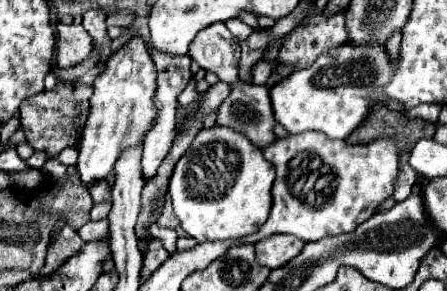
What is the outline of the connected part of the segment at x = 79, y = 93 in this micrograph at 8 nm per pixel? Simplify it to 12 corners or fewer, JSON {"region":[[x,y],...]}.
{"region":[[59,81],[21,105],[21,127],[49,157],[81,139],[91,85]]}

